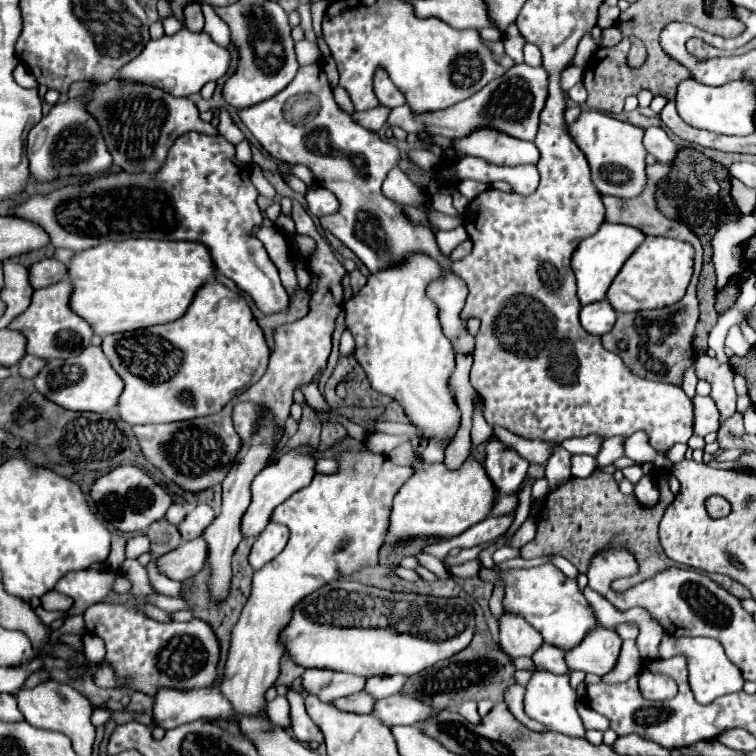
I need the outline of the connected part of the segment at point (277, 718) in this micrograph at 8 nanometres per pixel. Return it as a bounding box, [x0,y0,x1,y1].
[264,696,290,728]

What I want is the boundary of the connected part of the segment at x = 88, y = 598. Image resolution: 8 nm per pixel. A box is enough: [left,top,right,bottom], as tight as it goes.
[54,570,118,616]

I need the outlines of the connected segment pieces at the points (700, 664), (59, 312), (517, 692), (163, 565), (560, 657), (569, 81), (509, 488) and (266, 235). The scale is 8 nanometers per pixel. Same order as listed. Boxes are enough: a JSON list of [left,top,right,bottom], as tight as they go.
[[660,636,744,702],[8,280,94,360],[504,684,548,732],[158,536,208,582],[532,644,568,672],[562,66,584,90],[484,438,528,494],[258,226,298,292]]

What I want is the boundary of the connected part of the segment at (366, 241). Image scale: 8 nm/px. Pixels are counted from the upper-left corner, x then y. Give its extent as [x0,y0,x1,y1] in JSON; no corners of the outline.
[238,64,474,352]

